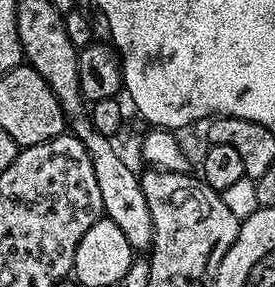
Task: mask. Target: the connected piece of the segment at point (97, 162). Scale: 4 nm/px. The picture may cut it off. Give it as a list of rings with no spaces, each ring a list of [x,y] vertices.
[[[89,118],[73,120],[73,134],[77,135],[79,141],[88,149],[92,170],[96,172],[96,181],[100,185],[100,201],[105,218],[113,221],[124,232],[128,238],[130,247],[136,251],[147,250],[153,244],[154,219],[151,217],[148,204],[144,199],[144,192],[139,183],[139,176],[133,169],[114,152],[114,143],[105,139],[90,124]]]

